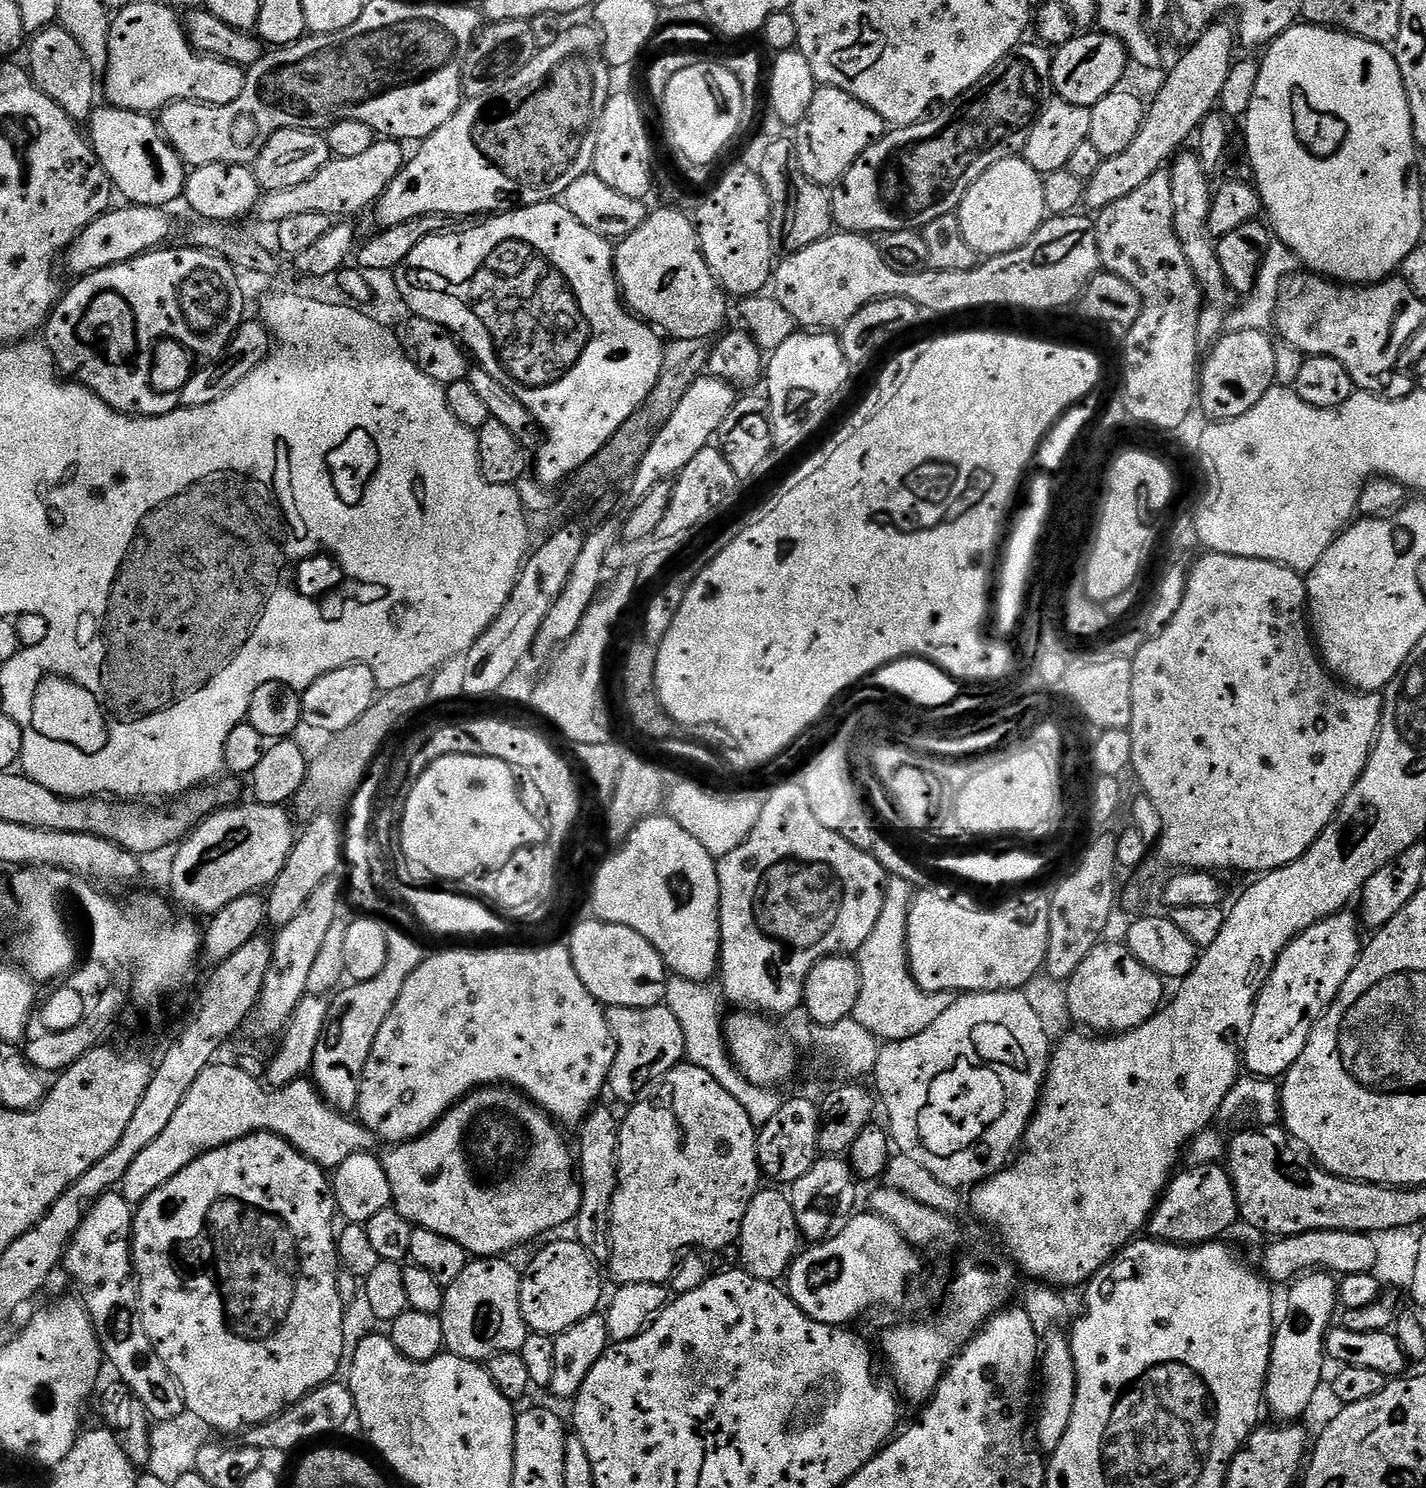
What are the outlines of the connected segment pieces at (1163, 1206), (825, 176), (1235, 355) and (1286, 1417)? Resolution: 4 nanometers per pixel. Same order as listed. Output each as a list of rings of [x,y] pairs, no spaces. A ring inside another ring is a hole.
[[[1207,1164],[1197,1168],[1185,1167],[1184,1172],[1177,1171],[1169,1180],[1167,1188],[1164,1189],[1164,1195],[1160,1197],[1156,1208],[1146,1225],[1147,1231],[1155,1239],[1162,1240],[1170,1244],[1186,1244],[1195,1246],[1216,1242],[1221,1239],[1220,1236],[1232,1223],[1237,1223],[1240,1215],[1240,1207],[1236,1201],[1236,1191],[1232,1185],[1232,1178],[1228,1174],[1227,1167],[1220,1164]]]
[[[817,87],[810,102],[810,110],[806,110],[806,114],[794,128],[796,157],[802,174],[806,174],[810,182],[821,186],[839,184],[846,170],[850,170],[853,162],[873,142],[879,140],[885,131],[884,119],[874,110],[870,110],[870,106],[858,102],[853,96],[837,88]]]
[[[1258,330],[1225,331],[1211,345],[1198,372],[1198,408],[1213,421],[1229,420],[1254,410],[1262,394],[1276,384],[1276,350],[1268,332]]]
[[[1312,1270],[1291,1281],[1288,1290],[1288,1301],[1284,1304],[1284,1321],[1281,1324],[1279,1321],[1272,1333],[1272,1357],[1268,1359],[1268,1383],[1264,1385],[1263,1399],[1267,1411],[1269,1408],[1280,1422],[1299,1421],[1296,1419],[1311,1406],[1312,1399],[1320,1388],[1320,1379],[1324,1376],[1324,1340],[1328,1337],[1328,1330],[1333,1327],[1334,1317],[1338,1312],[1338,1280],[1335,1275],[1323,1270]]]

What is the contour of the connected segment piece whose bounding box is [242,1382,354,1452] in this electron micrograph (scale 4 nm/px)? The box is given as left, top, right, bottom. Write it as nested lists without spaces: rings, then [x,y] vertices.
[[[329,1382],[321,1388],[303,1396],[297,1404],[291,1404],[284,1409],[274,1420],[268,1420],[265,1424],[256,1424],[247,1429],[242,1436],[242,1444],[245,1448],[258,1448],[269,1450],[277,1448],[280,1452],[288,1452],[291,1448],[299,1446],[303,1440],[312,1440],[315,1436],[328,1436],[336,1432],[349,1419],[354,1416],[352,1407],[352,1391],[348,1389],[347,1383]]]

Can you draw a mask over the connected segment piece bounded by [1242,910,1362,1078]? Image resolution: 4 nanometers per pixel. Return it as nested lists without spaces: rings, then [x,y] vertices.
[[[1351,911],[1337,912],[1334,916],[1327,916],[1317,924],[1309,923],[1304,933],[1297,935],[1288,943],[1286,950],[1278,958],[1270,978],[1264,983],[1256,998],[1256,1007],[1252,1009],[1252,1019],[1246,1025],[1248,1037],[1242,1040],[1242,1064],[1251,1075],[1261,1078],[1280,1078],[1291,1068],[1293,1062],[1302,1054],[1306,1042],[1310,1038],[1316,1021],[1327,1012],[1336,995],[1342,990],[1346,978],[1354,970],[1362,951],[1361,929],[1358,920],[1351,916]]]

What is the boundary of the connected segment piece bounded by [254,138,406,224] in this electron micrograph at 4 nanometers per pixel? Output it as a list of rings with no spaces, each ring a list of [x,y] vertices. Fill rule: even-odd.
[[[380,138],[374,146],[370,146],[370,150],[365,150],[355,158],[337,156],[329,160],[326,166],[322,166],[322,170],[318,170],[314,178],[299,186],[290,186],[290,190],[264,192],[254,209],[255,219],[281,224],[294,214],[326,214],[333,218],[352,218],[348,216],[363,208],[371,209],[404,168],[404,148],[405,145],[399,140]]]

